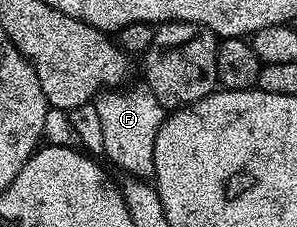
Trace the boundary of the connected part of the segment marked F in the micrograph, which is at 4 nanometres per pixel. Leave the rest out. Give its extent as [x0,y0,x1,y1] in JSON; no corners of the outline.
[93,82,168,180]

